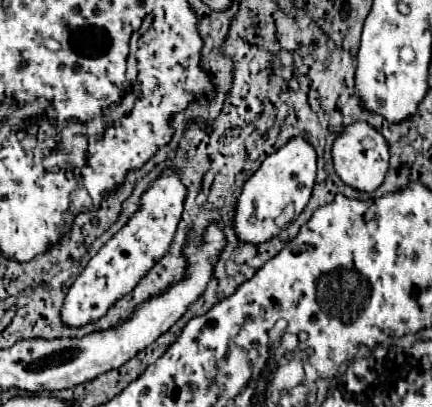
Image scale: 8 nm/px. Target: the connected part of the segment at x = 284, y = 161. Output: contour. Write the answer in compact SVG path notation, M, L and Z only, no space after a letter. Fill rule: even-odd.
M301 137L291 139L285 143L279 151L269 155L259 171L243 185L241 197L235 207L235 235L241 243L251 243L251 245L261 245L271 241L275 235L279 235L279 227L273 223L273 219L287 207L289 203L295 205L295 215L303 211L311 197L311 189L315 183L315 149Z

